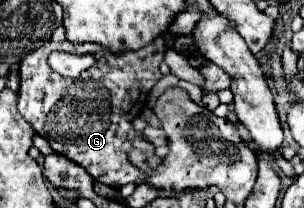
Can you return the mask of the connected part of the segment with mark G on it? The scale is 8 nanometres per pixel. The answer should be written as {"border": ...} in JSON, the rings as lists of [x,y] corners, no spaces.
{"border":[[[60,26],[46,46],[20,60],[18,112],[58,154],[80,164],[94,180],[114,188],[128,182],[142,184],[144,172],[128,160],[128,152],[132,148],[144,150],[152,168],[156,168],[160,158],[154,154],[152,144],[140,140],[140,132],[132,130],[130,122],[144,110],[152,86],[162,78],[160,62],[164,60],[166,50],[162,36],[154,38],[140,50],[126,50],[118,54],[102,48],[100,44],[84,42],[80,52],[92,52],[96,56],[96,64],[84,70],[76,80],[52,72],[44,60],[48,52],[66,50],[66,46],[68,38]]]}

